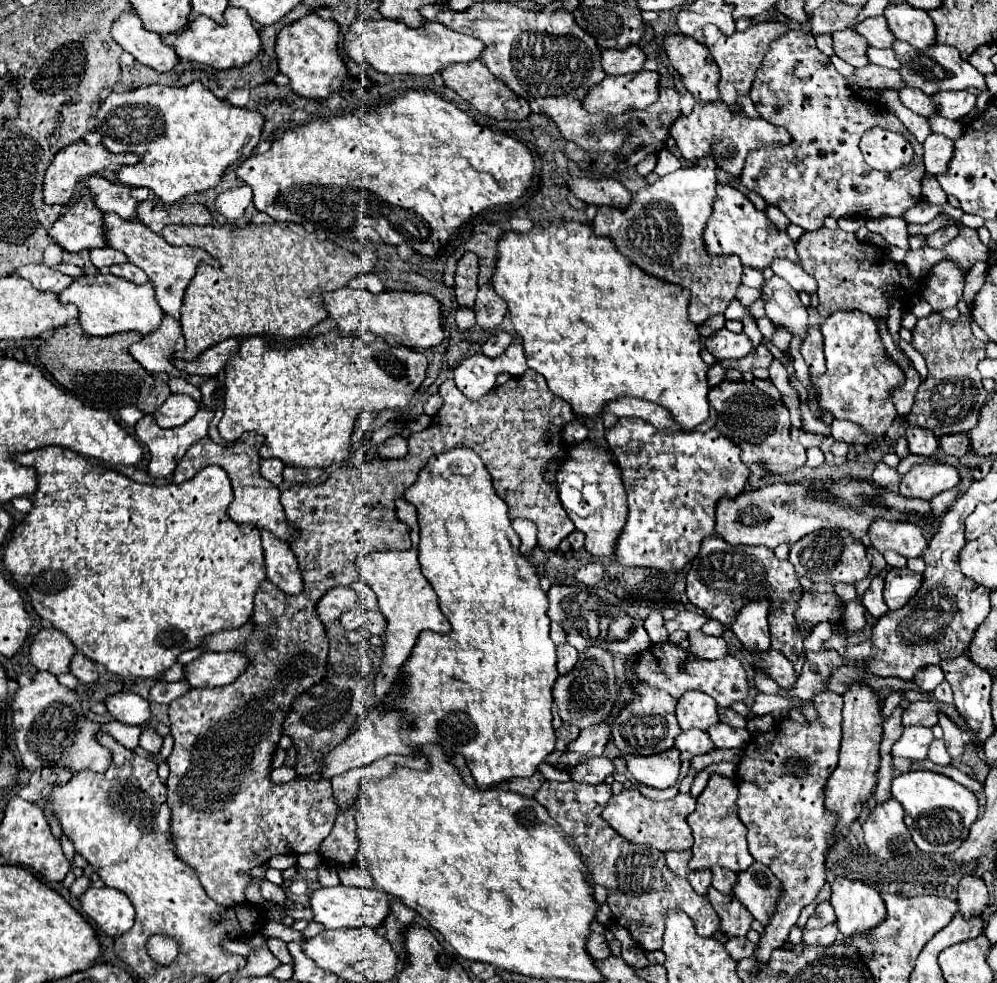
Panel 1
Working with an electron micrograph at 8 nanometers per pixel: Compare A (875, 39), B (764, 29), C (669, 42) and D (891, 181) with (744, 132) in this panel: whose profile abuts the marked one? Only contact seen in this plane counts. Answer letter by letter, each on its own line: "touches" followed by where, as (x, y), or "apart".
A: apart
B: touches (727, 105)
C: touches (707, 101)
D: touches (770, 144)

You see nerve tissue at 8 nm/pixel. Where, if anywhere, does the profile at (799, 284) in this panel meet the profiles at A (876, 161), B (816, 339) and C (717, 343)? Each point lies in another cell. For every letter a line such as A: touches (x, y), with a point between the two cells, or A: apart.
A: apart
B: apart
C: apart

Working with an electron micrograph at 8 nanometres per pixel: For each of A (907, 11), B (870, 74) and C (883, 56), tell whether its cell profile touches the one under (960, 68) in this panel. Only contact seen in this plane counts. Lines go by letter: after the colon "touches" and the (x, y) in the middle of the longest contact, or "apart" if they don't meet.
A: touches (912, 46)
B: touches (900, 77)
C: touches (895, 56)

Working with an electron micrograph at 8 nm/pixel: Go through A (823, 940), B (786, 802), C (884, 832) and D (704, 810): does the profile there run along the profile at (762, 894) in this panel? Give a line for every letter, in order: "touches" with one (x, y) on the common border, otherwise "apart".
A: apart
B: touches (779, 889)
C: apart
D: touches (747, 867)

